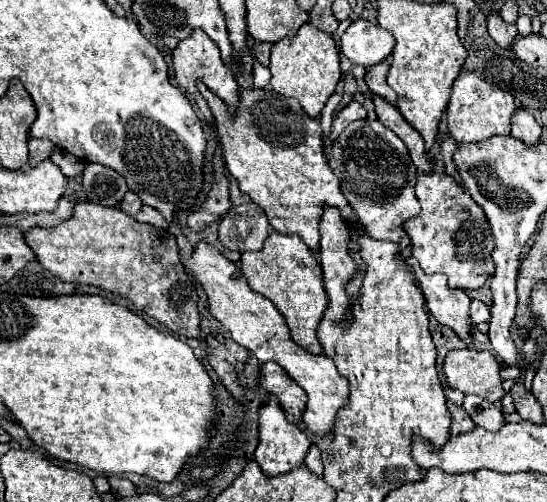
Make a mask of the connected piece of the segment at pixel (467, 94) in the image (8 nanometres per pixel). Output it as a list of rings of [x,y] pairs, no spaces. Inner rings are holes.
[[[462,70],[458,78],[454,80],[448,110],[446,110],[446,122],[448,132],[462,144],[462,142],[480,142],[488,140],[490,136],[508,136],[512,116],[516,112],[516,104],[510,92],[500,90],[498,86],[486,82],[476,72]]]

